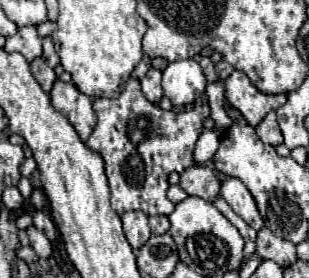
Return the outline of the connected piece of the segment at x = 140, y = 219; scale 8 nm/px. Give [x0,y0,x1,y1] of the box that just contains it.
[122,212,150,252]

